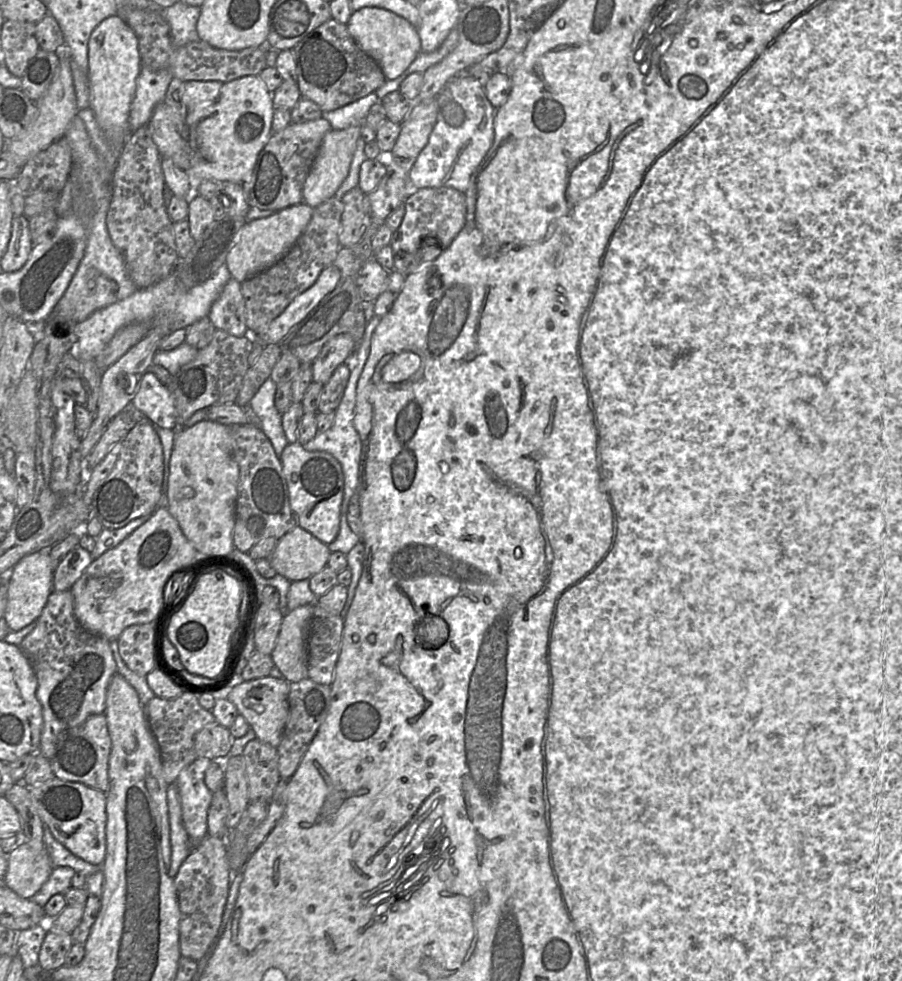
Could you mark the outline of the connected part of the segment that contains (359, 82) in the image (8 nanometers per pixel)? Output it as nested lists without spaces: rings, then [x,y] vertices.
[[[332,18],[298,42],[292,52],[301,96],[316,103],[322,111],[333,111],[357,101],[374,93],[386,81],[379,64],[359,47],[347,25]]]

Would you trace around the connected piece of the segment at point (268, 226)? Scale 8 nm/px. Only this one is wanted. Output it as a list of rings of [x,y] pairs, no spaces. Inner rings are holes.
[[[300,203],[277,211],[267,218],[246,221],[238,231],[234,245],[226,257],[225,264],[231,276],[243,283],[283,259],[308,225],[312,214],[312,207],[306,203]]]

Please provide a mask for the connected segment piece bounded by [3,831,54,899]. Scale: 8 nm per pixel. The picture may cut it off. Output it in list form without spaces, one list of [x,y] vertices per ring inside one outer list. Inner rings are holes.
[[[19,831],[15,835],[16,846],[7,855],[8,867],[3,879],[11,890],[19,896],[28,899],[39,891],[54,867],[52,866],[46,847],[41,850],[34,850],[28,842],[25,842],[23,832]]]

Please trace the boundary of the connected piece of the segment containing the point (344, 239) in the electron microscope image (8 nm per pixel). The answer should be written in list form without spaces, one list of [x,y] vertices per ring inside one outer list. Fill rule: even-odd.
[[[357,186],[342,198],[339,243],[341,247],[357,244],[372,223],[368,196]]]

